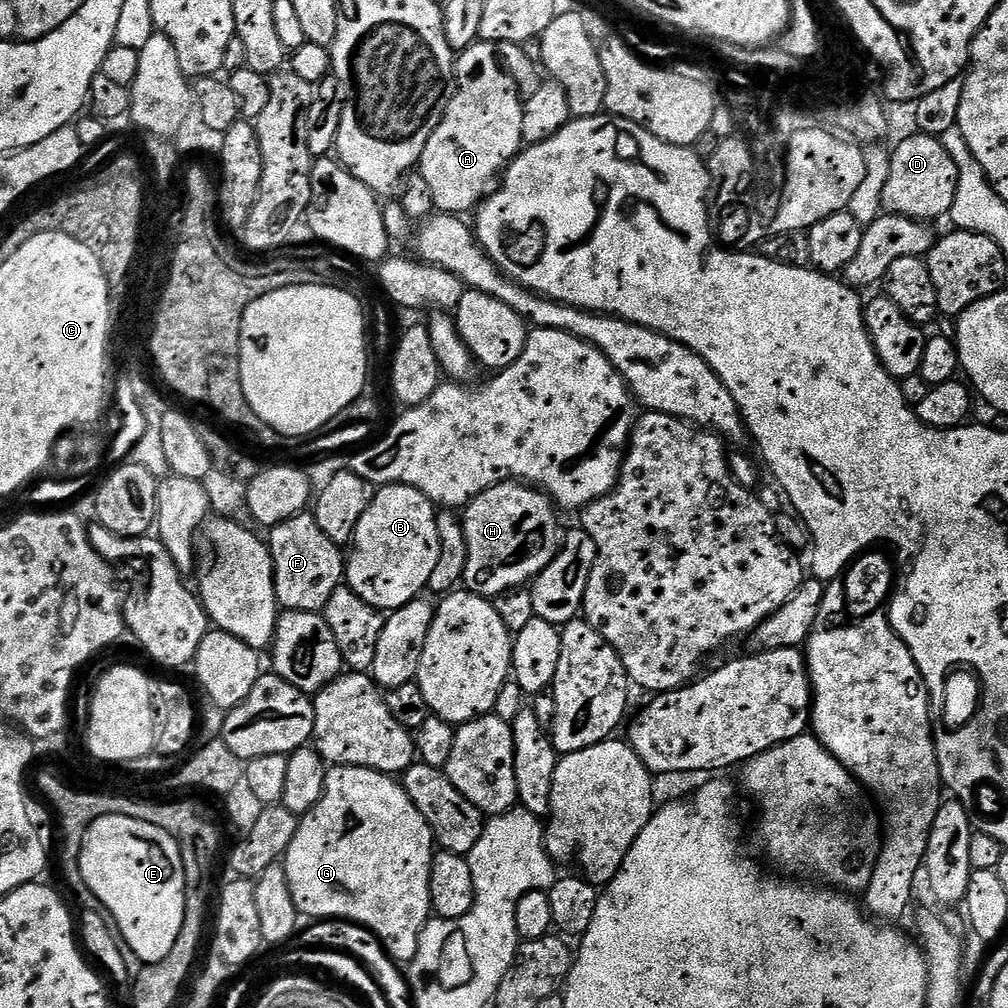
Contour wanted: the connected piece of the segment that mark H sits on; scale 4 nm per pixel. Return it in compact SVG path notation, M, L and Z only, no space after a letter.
M505 482L495 484L490 490L478 494L463 509L462 523L466 534L466 570L463 587L479 596L495 598L511 588L527 585L535 580L536 575L560 552L562 543L562 527L558 517L558 509L549 496L535 487L523 482Z

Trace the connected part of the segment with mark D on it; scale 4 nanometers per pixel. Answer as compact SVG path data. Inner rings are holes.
M917 131L916 136L908 136L897 148L891 149L892 161L890 174L882 190L881 206L885 213L894 216L905 216L911 220L933 222L939 216L947 217L954 206L954 194L958 194L958 166L954 166L954 158L946 150L943 139L939 136L929 136Z

